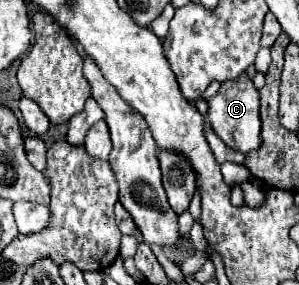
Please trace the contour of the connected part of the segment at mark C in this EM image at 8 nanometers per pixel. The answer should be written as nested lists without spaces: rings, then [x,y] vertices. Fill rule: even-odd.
[[[242,74],[236,82],[224,82],[214,98],[208,100],[210,110],[208,110],[208,122],[212,130],[218,134],[218,138],[230,146],[236,152],[248,154],[252,150],[258,150],[262,144],[260,138],[260,98],[258,90],[254,88],[252,80]]]

